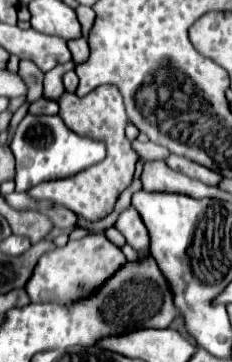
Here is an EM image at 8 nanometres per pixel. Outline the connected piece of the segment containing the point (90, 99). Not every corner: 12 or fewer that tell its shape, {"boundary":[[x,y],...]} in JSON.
{"boundary":[[117,86],[65,92],[67,128],[105,140],[107,158],[29,188],[101,220],[131,184],[139,158]]}

